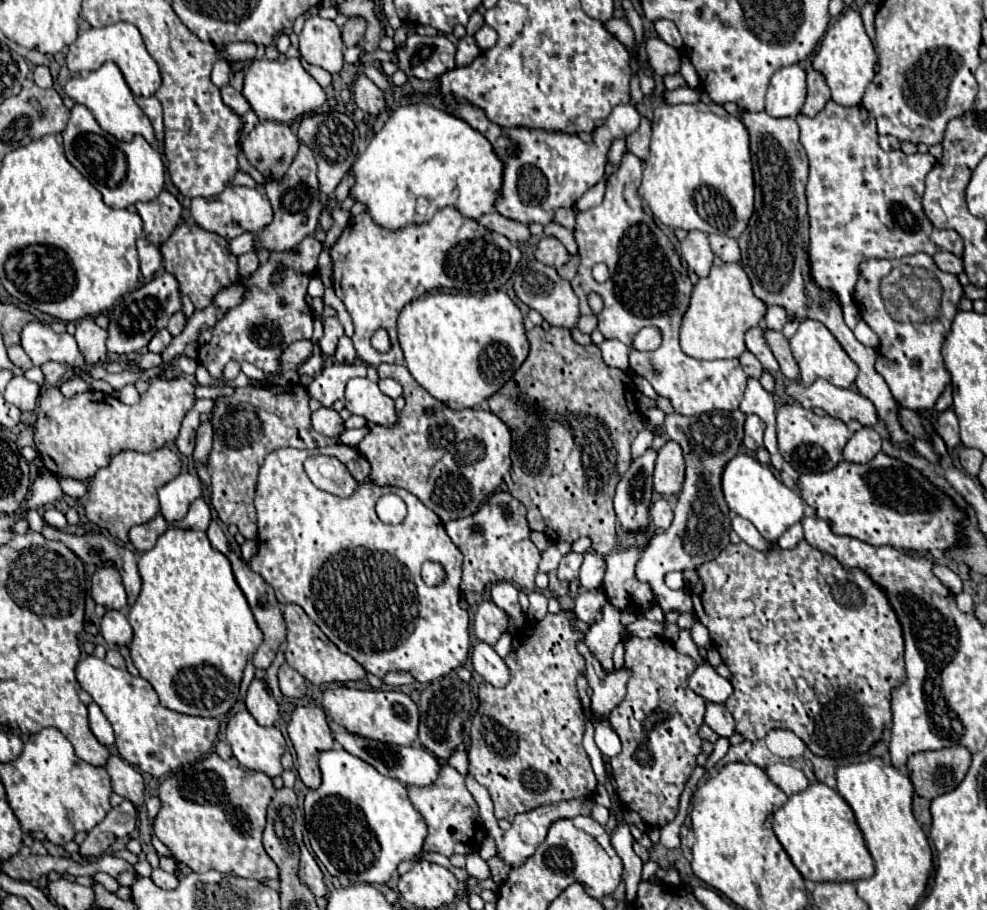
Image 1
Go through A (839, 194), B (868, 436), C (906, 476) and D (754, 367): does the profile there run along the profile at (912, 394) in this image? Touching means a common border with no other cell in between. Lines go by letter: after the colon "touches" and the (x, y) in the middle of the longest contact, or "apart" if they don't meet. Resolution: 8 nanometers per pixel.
A: touches (859, 275)
B: apart
C: apart
D: apart

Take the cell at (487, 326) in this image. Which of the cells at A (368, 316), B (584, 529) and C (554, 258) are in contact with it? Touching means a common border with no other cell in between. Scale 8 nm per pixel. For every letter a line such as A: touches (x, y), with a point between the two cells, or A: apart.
A: touches (426, 294)
B: touches (517, 369)
C: apart

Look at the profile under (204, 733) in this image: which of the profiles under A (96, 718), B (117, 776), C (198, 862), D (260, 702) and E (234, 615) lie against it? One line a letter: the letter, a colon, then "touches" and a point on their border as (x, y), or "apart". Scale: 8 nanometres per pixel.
A: touches (107, 720)
B: touches (128, 763)
C: touches (185, 765)
D: apart
E: touches (172, 709)

